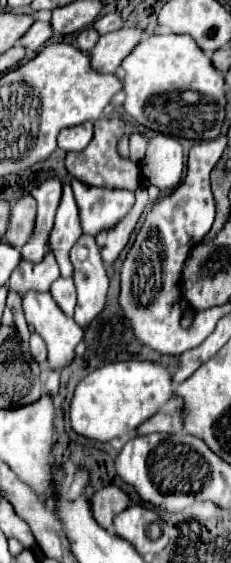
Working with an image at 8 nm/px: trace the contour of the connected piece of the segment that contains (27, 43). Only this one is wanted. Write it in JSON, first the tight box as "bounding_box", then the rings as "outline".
{"bounding_box":[20,21,52,51],"outline":[[[34,21],[32,27],[22,35],[20,45],[26,51],[38,51],[52,37],[52,27],[48,21]]]}

